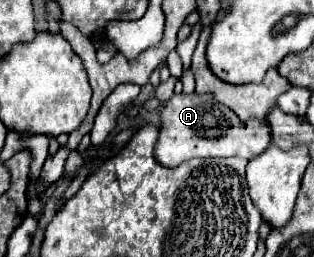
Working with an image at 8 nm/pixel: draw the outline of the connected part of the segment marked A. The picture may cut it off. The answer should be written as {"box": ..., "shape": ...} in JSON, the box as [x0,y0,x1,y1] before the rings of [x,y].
{"box":[154,95,270,167],"shape":[[[172,95],[160,111],[160,135],[154,147],[154,155],[164,167],[176,167],[192,157],[242,157],[252,159],[270,145],[270,127],[266,121],[248,119],[240,121],[238,115],[216,103],[212,95]]]}

